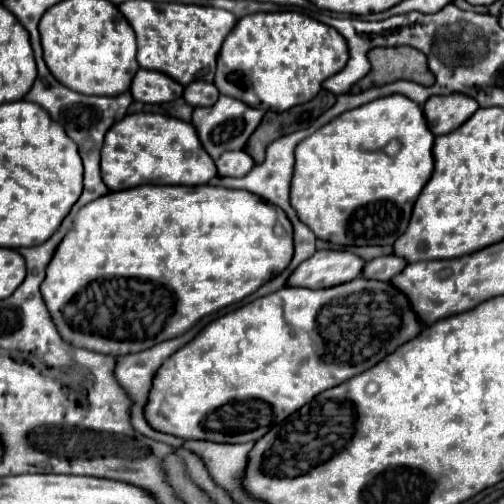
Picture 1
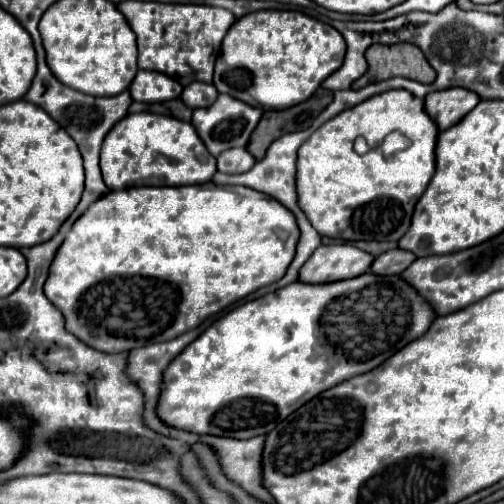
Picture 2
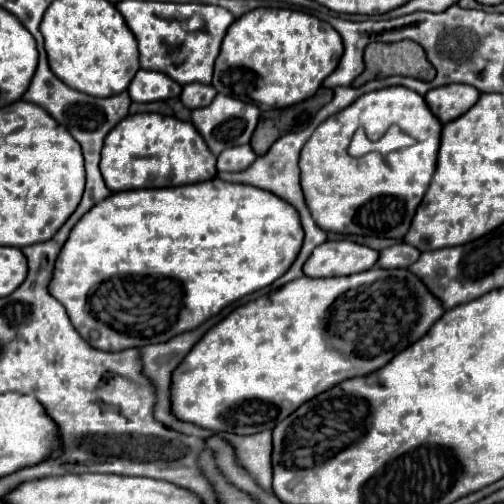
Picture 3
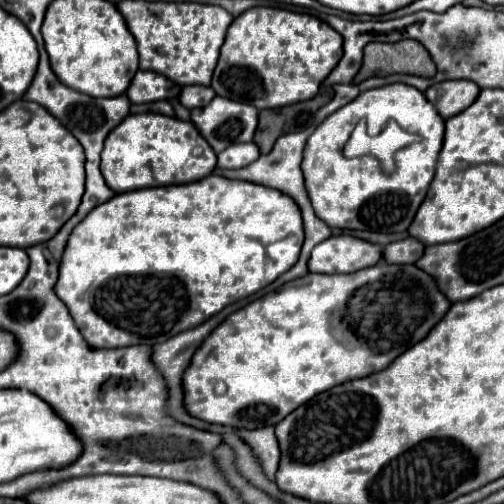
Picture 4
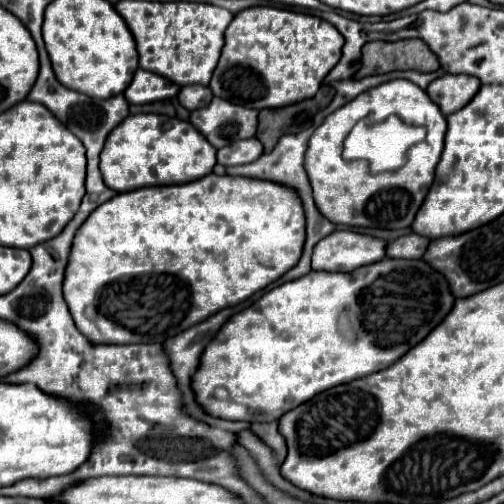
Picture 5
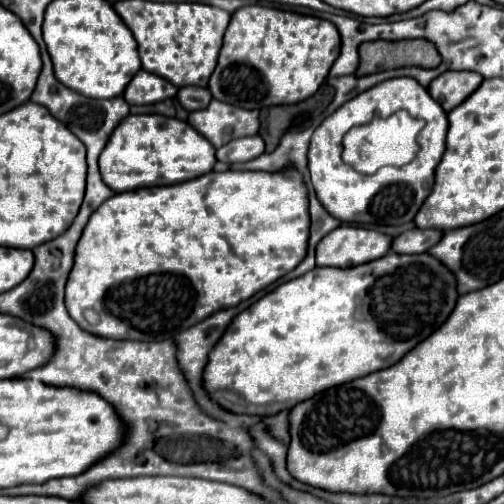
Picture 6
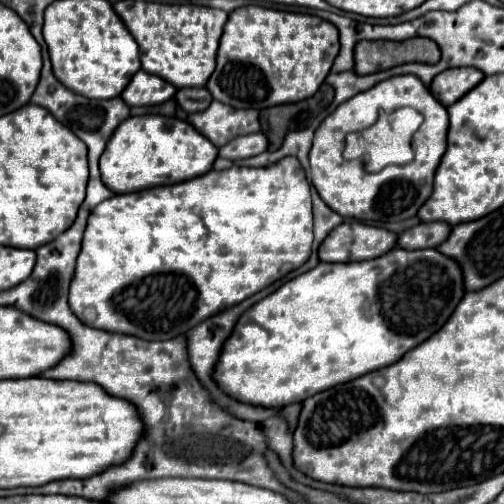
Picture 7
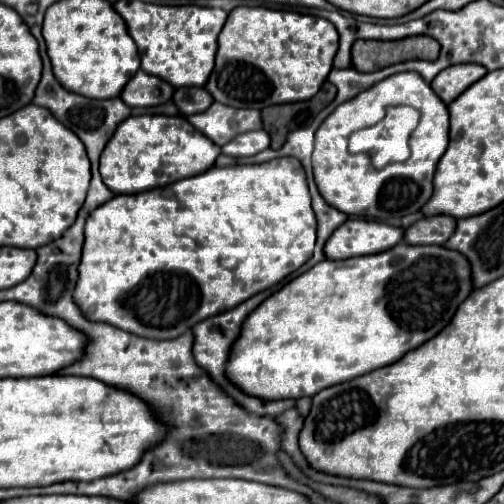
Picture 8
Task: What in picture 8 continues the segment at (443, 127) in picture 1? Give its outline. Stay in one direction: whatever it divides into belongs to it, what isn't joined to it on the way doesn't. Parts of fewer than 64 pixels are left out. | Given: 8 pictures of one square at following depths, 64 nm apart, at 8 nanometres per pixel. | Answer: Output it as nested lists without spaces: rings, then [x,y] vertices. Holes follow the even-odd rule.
[[[458,64],[442,70],[432,82],[432,90],[450,104],[456,100],[466,88],[470,88],[474,82],[478,82],[486,74],[486,68],[480,68],[480,64]]]

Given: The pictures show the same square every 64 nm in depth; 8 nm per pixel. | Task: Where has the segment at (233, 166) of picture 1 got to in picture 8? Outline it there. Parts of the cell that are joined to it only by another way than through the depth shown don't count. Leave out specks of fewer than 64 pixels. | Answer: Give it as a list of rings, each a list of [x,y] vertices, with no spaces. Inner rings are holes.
[[[256,130],[256,132],[246,132],[236,136],[236,140],[228,142],[222,148],[222,154],[232,156],[232,158],[240,158],[240,156],[254,156],[262,150],[266,150],[270,146],[270,136],[264,130]]]

